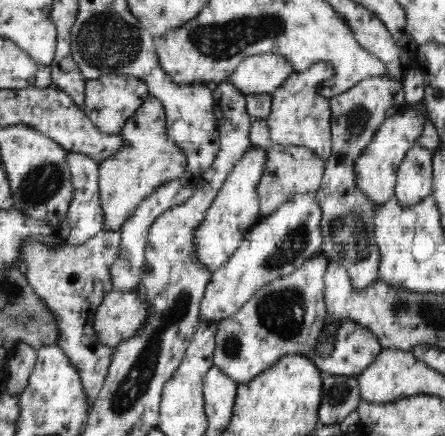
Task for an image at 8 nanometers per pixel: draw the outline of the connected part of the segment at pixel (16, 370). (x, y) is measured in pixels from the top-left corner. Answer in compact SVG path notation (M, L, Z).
M18 343L11 359L8 361L10 368L9 379L5 384L7 392L12 396L19 396L28 386L28 376L37 366L37 349L26 343Z

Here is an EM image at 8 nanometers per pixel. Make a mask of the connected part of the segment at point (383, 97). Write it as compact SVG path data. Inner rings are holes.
M388 76L364 79L347 92L329 99L331 106L331 155L325 163L321 185L315 192L322 211L322 244L320 253L330 261L342 265L348 272L352 287L356 291L368 288L379 278L380 255L376 246L373 220L378 204L367 200L366 195L355 184L355 160L378 127L407 106L404 100L403 82Z

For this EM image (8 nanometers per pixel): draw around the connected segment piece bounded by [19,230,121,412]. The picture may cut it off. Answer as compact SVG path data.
M110 230L98 234L82 244L62 244L59 248L50 250L44 243L40 243L38 239L28 237L21 242L21 247L19 248L19 262L30 283L30 287L44 301L45 306L50 309L50 312L56 318L58 331L60 331L57 344L64 351L64 355L68 357L68 361L76 366L76 371L80 375L83 391L87 396L88 412L92 408L92 404L96 402L96 396L100 394L108 374L108 368L110 368L110 362L112 362L114 352L116 352L116 347L104 346L96 338L96 333L94 333L94 314L96 314L100 304L102 304L104 296L107 296L108 293L114 290L110 276L110 267L119 253L120 239L121 232L112 232Z

